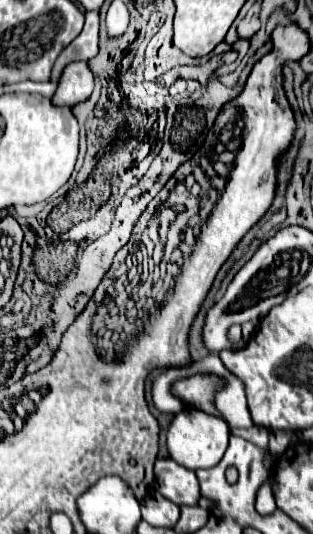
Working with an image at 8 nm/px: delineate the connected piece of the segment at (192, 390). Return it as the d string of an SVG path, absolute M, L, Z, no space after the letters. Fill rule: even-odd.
M194 375L194 377L188 377L184 381L178 381L174 385L174 393L178 397L182 397L182 401L188 407L196 407L196 409L202 409L206 413L218 415L214 405L212 405L212 397L220 385L222 385L222 379L218 379L218 377Z

